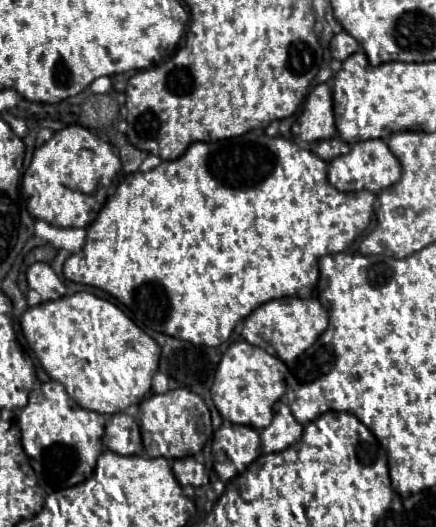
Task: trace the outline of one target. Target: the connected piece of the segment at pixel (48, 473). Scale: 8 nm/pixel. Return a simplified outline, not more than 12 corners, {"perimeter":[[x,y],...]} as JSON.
{"perimeter":[[60,382],[32,390],[17,424],[46,492],[92,476],[104,416]]}

